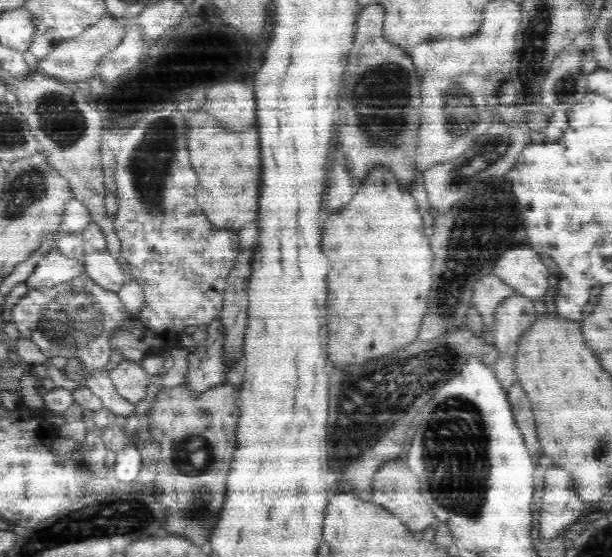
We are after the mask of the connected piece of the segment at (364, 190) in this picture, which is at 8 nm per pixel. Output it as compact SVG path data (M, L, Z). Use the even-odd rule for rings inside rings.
M376 168L370 174L365 184L353 196L351 204L347 204L343 212L331 216L325 222L325 230L321 234L321 252L329 262L327 288L331 288L337 298L329 326L331 338L327 344L329 362L333 362L335 368L365 366L371 360L387 358L397 350L409 346L409 334L411 344L417 342L427 317L427 309L431 305L429 290L431 290L433 254L427 244L429 240L423 236L423 222L415 210L413 196L409 192L401 192L396 180L392 178L391 171L386 168ZM395 292L397 292L397 314L391 312L393 310L391 306L395 306Z

